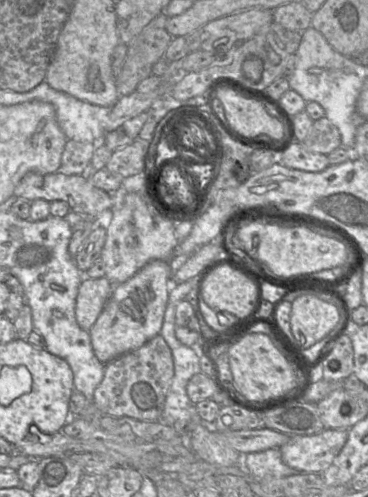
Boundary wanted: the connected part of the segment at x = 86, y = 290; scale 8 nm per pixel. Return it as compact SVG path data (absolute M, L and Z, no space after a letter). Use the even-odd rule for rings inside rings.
M106 277L83 278L76 297L75 316L78 325L89 332L108 301L114 284Z

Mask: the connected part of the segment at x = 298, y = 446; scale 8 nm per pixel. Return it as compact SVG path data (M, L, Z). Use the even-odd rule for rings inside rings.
M324 429L313 435L291 436L279 450L283 462L298 472L322 473L339 454L348 429Z

